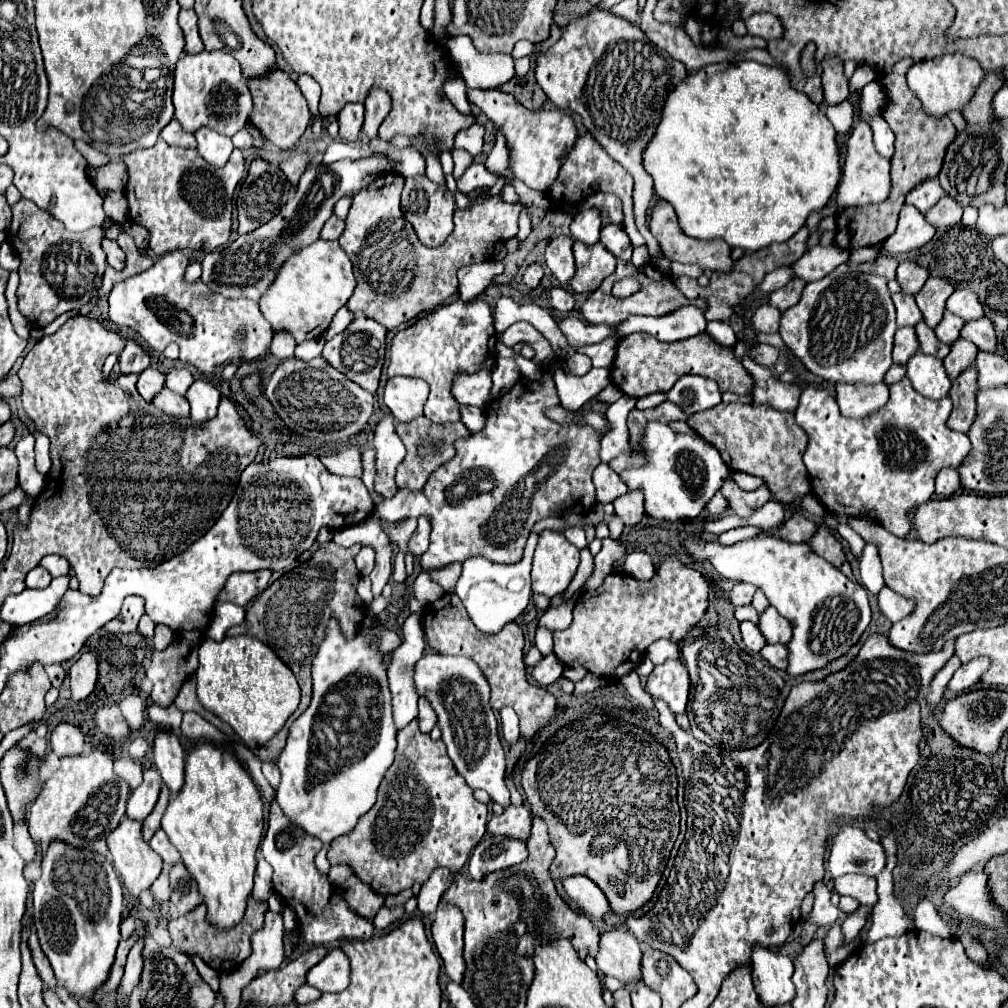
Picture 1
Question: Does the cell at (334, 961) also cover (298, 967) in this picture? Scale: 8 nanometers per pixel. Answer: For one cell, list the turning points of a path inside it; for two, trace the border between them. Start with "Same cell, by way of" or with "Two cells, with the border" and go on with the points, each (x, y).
Two cells, with the border (306, 983), (306, 977), (309, 973), (309, 970), (313, 968), (315, 964), (321, 962), (321, 960), (325, 958), (328, 952)

